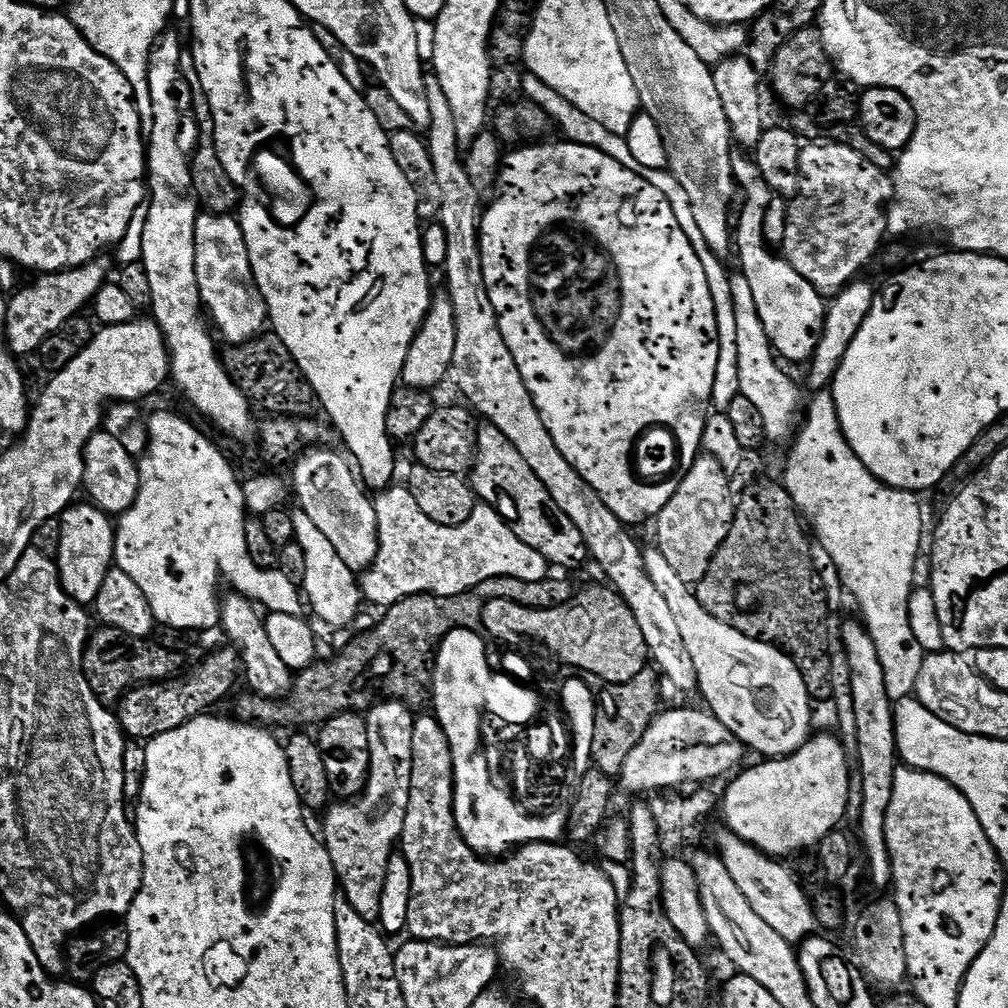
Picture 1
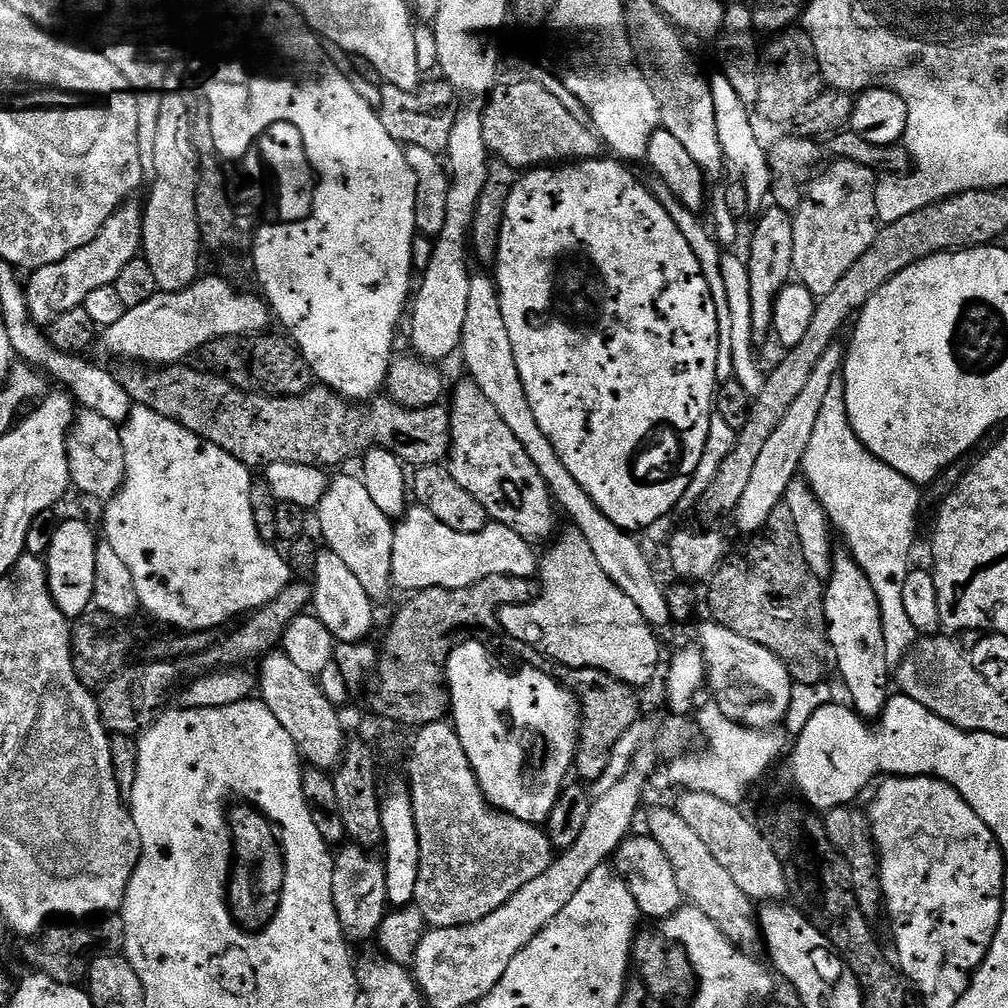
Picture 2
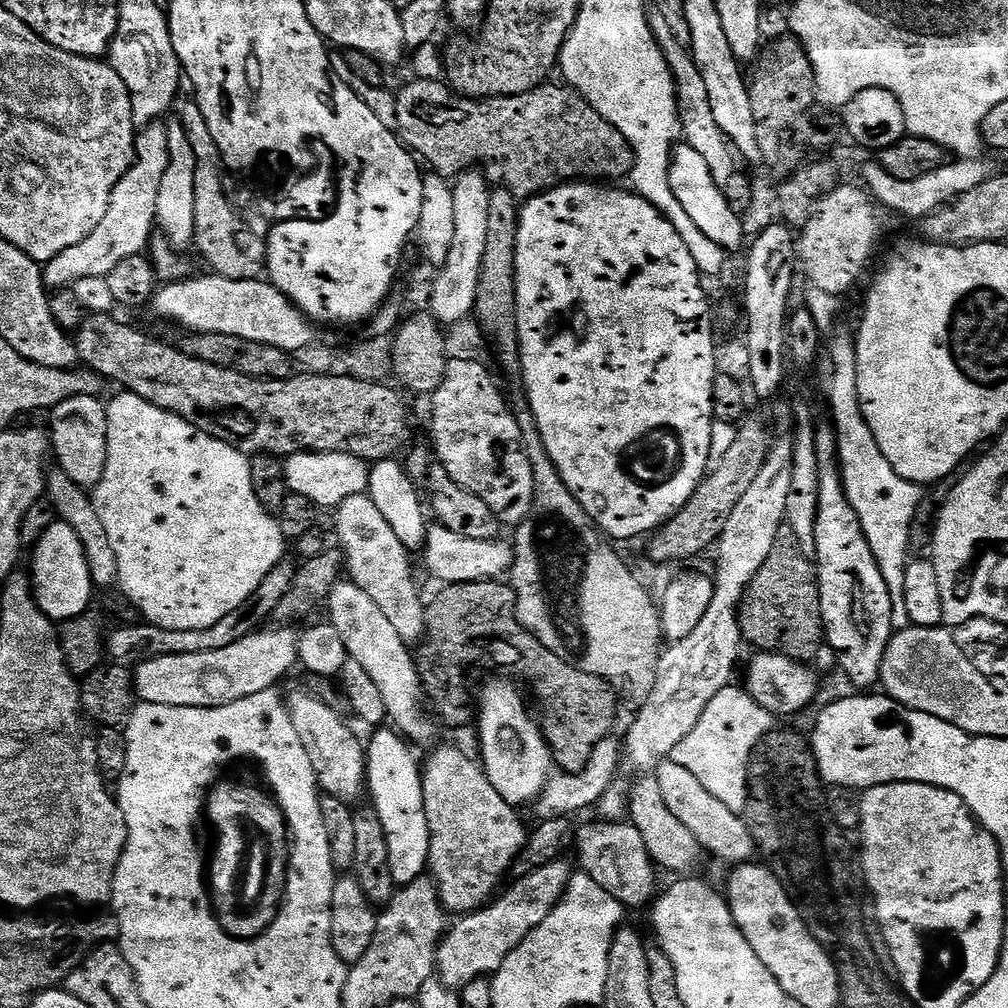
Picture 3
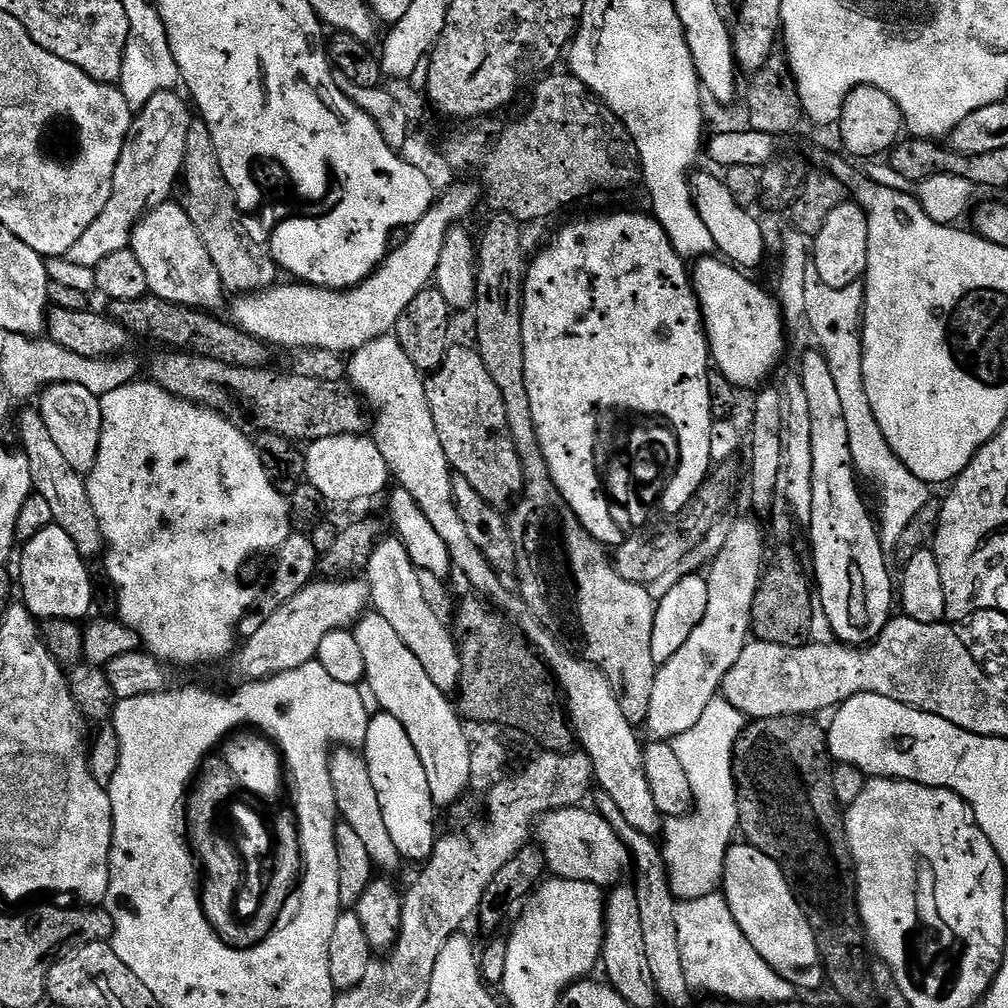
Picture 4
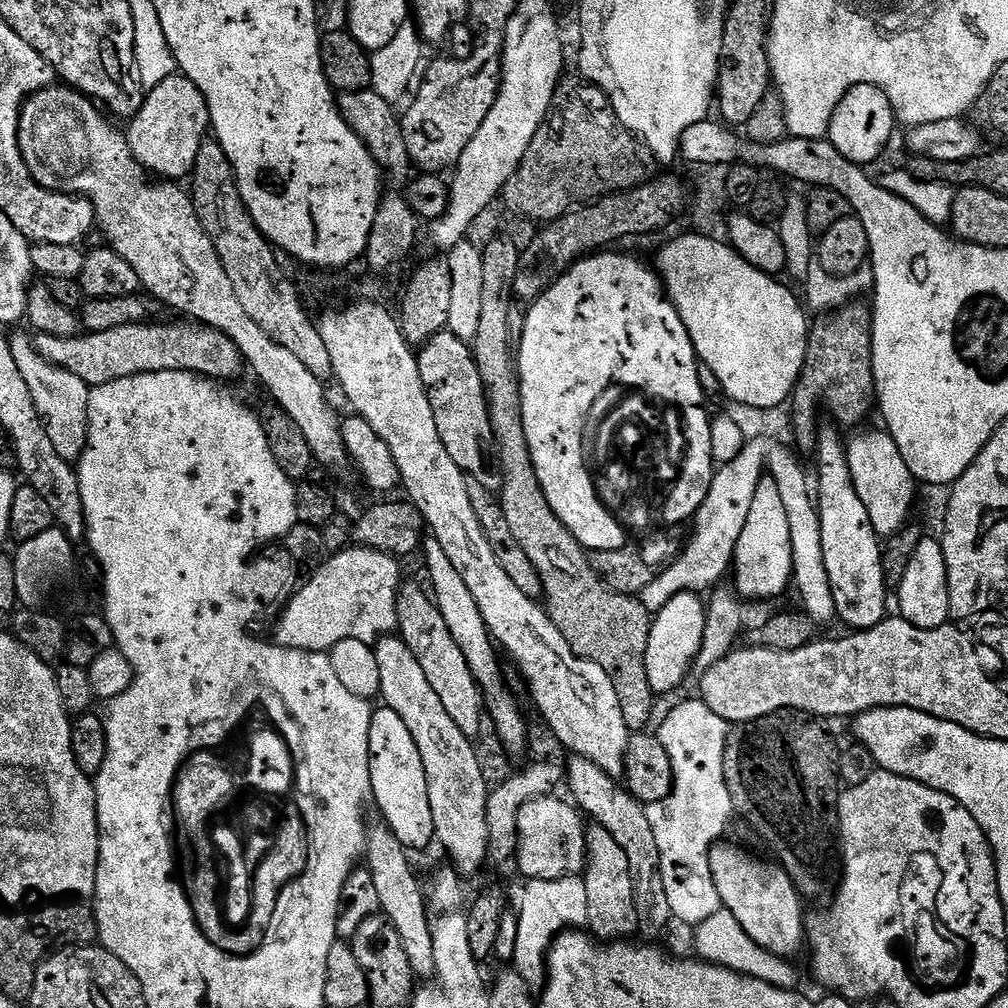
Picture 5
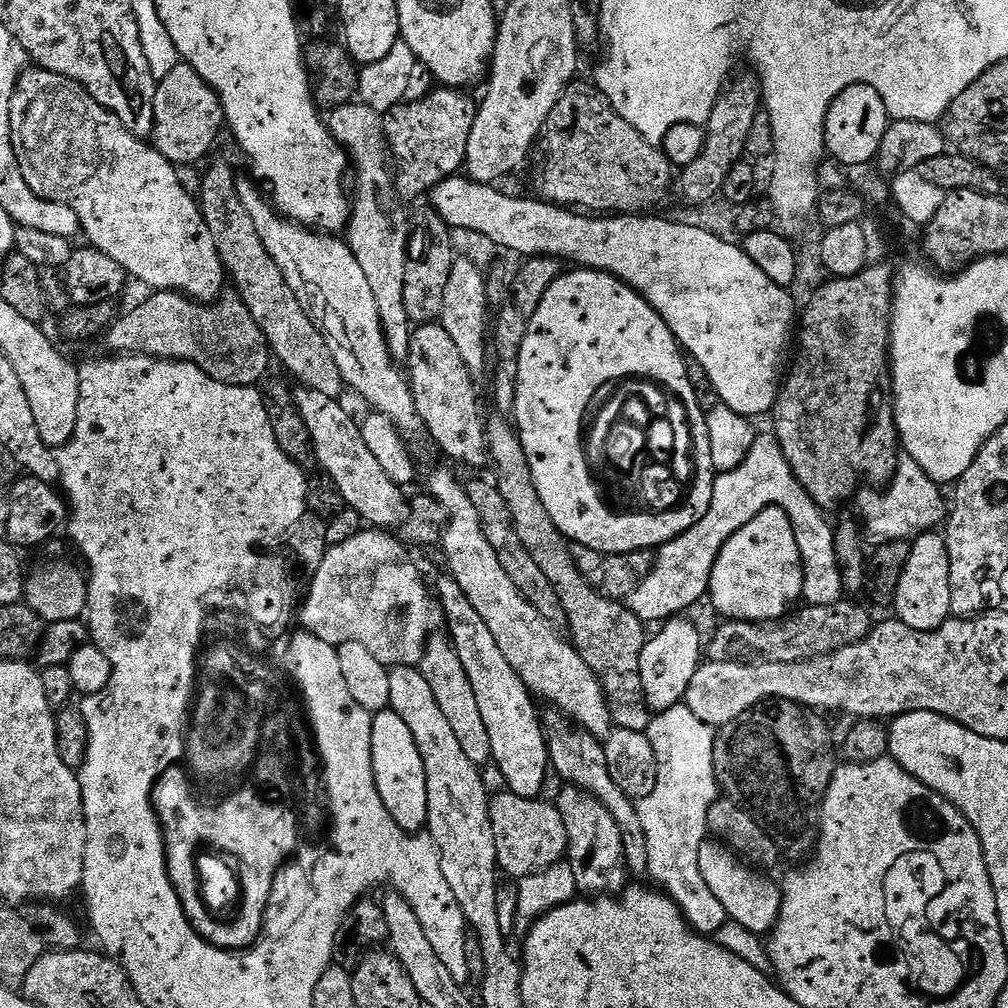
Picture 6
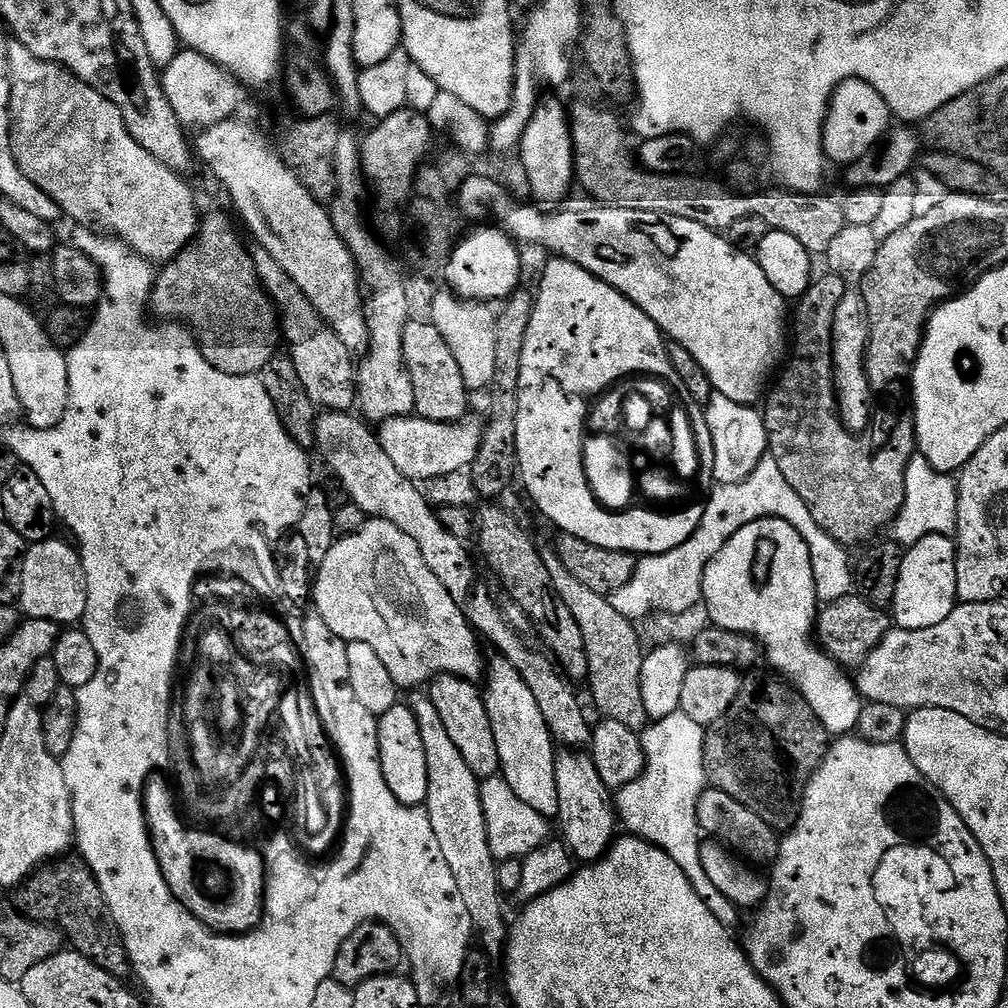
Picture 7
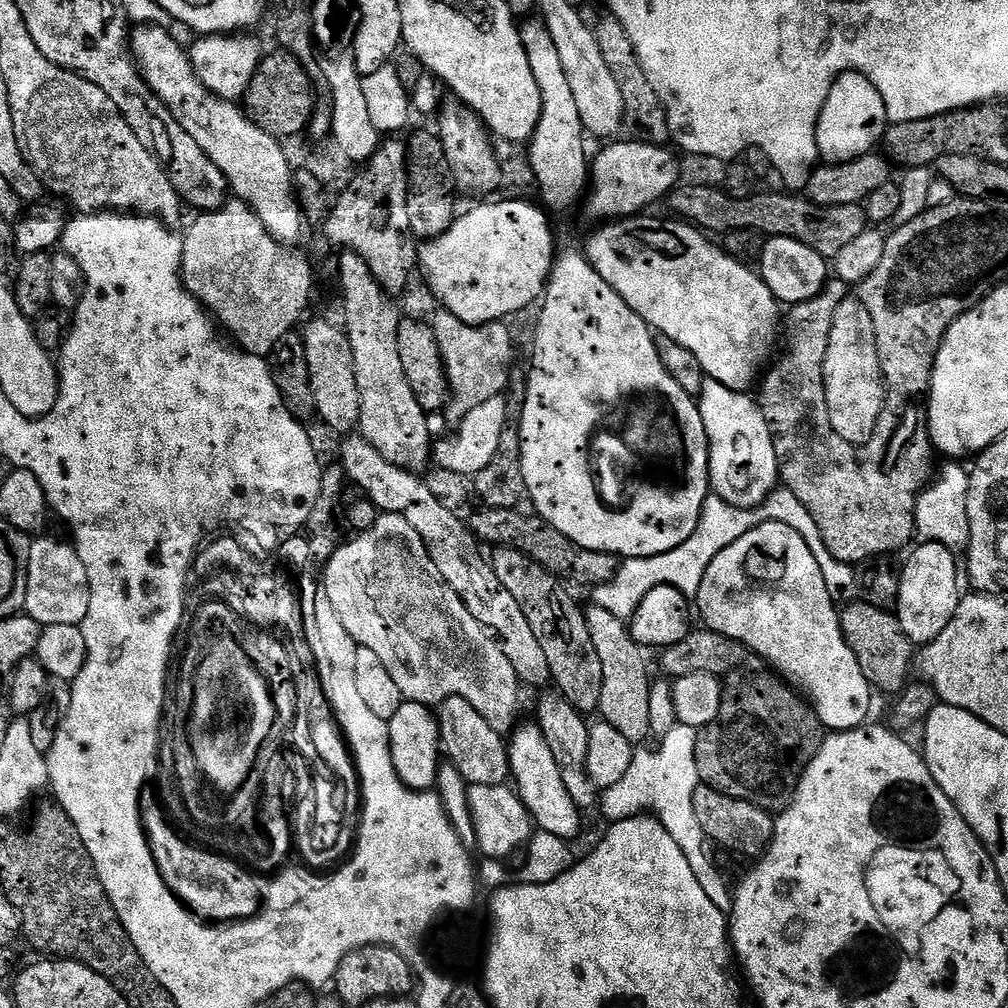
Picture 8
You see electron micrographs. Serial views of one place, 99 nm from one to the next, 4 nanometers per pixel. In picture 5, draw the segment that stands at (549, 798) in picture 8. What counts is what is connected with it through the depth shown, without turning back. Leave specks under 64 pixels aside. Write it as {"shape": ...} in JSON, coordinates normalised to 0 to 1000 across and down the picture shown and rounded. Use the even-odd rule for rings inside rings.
{"shape":[[[430,534],[422,535],[419,540],[420,552],[421,560],[425,563],[425,575],[429,578],[427,590],[433,596],[435,605],[442,616],[442,622],[446,624],[446,629],[450,629],[450,637],[454,637],[454,645],[458,645],[462,653],[462,661],[466,661],[466,669],[470,669],[480,688],[483,713],[492,721],[492,730],[496,733],[497,740],[506,749],[516,750],[524,738],[524,718],[516,707],[515,696],[504,688],[504,683],[500,680],[500,667],[496,664],[495,653],[492,652],[494,643],[479,615],[474,598],[471,597],[465,582],[454,569],[453,563],[449,563],[449,559],[445,557],[445,552],[438,546],[436,538]]]}

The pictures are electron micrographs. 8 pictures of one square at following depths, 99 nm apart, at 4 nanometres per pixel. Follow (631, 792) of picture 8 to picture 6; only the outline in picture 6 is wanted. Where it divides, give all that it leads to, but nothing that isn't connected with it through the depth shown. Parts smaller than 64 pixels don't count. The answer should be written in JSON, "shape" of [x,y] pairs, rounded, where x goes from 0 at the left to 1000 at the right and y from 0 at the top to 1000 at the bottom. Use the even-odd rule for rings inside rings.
{"shape":[[[674,697],[665,704],[650,707],[641,728],[653,752],[653,776],[649,784],[641,788],[641,792],[631,795],[633,812],[637,812],[637,823],[641,827],[643,865],[652,873],[648,873],[652,878],[658,879],[670,890],[689,924],[695,927],[710,927],[723,914],[722,908],[716,895],[708,891],[704,879],[700,879],[700,871],[696,871],[696,863],[692,859],[692,843],[703,828],[702,805],[712,792],[712,779],[708,764],[710,726],[707,719],[696,716],[692,708],[688,708],[678,697]]]}

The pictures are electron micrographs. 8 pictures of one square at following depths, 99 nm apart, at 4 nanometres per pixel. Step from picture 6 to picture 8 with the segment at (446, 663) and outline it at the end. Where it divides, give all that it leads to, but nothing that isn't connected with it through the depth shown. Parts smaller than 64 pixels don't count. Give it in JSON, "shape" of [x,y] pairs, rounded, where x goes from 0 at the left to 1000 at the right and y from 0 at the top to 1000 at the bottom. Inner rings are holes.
{"shape":[[[442,692],[435,699],[435,717],[437,719],[437,736],[443,753],[451,759],[465,778],[474,780],[503,779],[506,774],[508,761],[504,755],[504,739],[497,727],[491,726],[462,696],[462,692]]]}

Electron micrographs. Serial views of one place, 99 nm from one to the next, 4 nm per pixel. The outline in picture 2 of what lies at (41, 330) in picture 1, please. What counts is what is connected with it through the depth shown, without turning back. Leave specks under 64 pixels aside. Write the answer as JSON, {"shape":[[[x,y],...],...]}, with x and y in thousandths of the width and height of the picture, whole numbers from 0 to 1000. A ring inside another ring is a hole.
{"shape":[[[131,201],[120,202],[118,208],[105,220],[105,224],[97,228],[97,236],[93,236],[93,240],[85,240],[85,244],[73,248],[73,252],[65,252],[62,260],[42,264],[29,273],[32,275],[26,278],[26,289],[33,321],[53,321],[55,317],[62,315],[62,312],[80,305],[85,292],[90,292],[101,284],[114,282],[121,267],[140,253],[143,240],[143,208],[138,201]]]}

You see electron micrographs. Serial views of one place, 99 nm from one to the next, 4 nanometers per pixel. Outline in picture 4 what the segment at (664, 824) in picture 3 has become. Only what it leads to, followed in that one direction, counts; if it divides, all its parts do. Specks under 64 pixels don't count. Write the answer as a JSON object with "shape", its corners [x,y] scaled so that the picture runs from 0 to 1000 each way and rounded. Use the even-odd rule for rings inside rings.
{"shape":[[[520,609],[516,619],[519,630],[532,644],[536,654],[544,660],[562,695],[562,709],[567,719],[570,737],[585,752],[587,769],[594,785],[609,792],[609,800],[617,804],[617,812],[621,812],[625,819],[642,829],[654,830],[657,825],[657,811],[653,800],[649,800],[645,776],[641,776],[637,734],[631,731],[632,723],[629,719],[621,716],[621,708],[617,708],[617,700],[613,700],[611,686],[589,660],[564,646],[527,610]]]}

